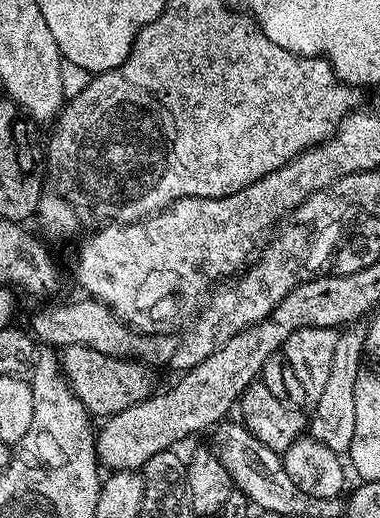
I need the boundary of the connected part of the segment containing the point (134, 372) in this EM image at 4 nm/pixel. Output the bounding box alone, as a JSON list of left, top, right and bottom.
[59,346,154,415]

